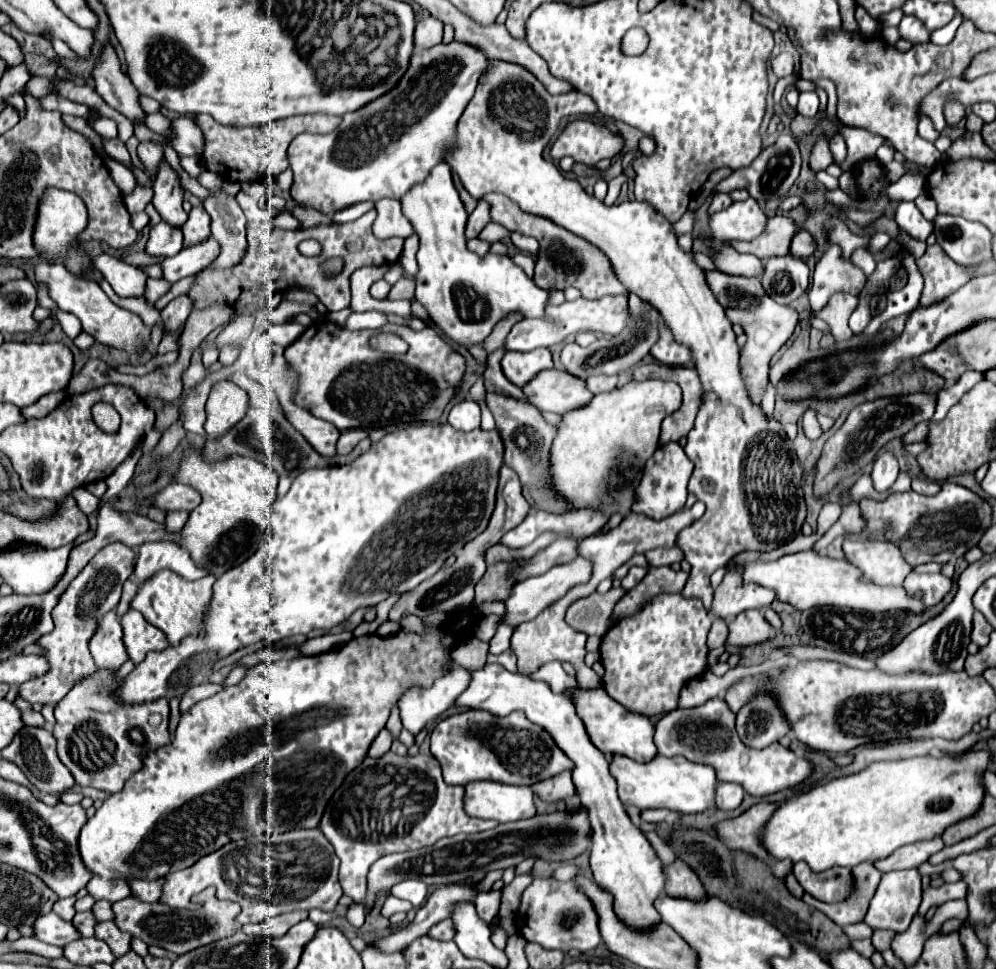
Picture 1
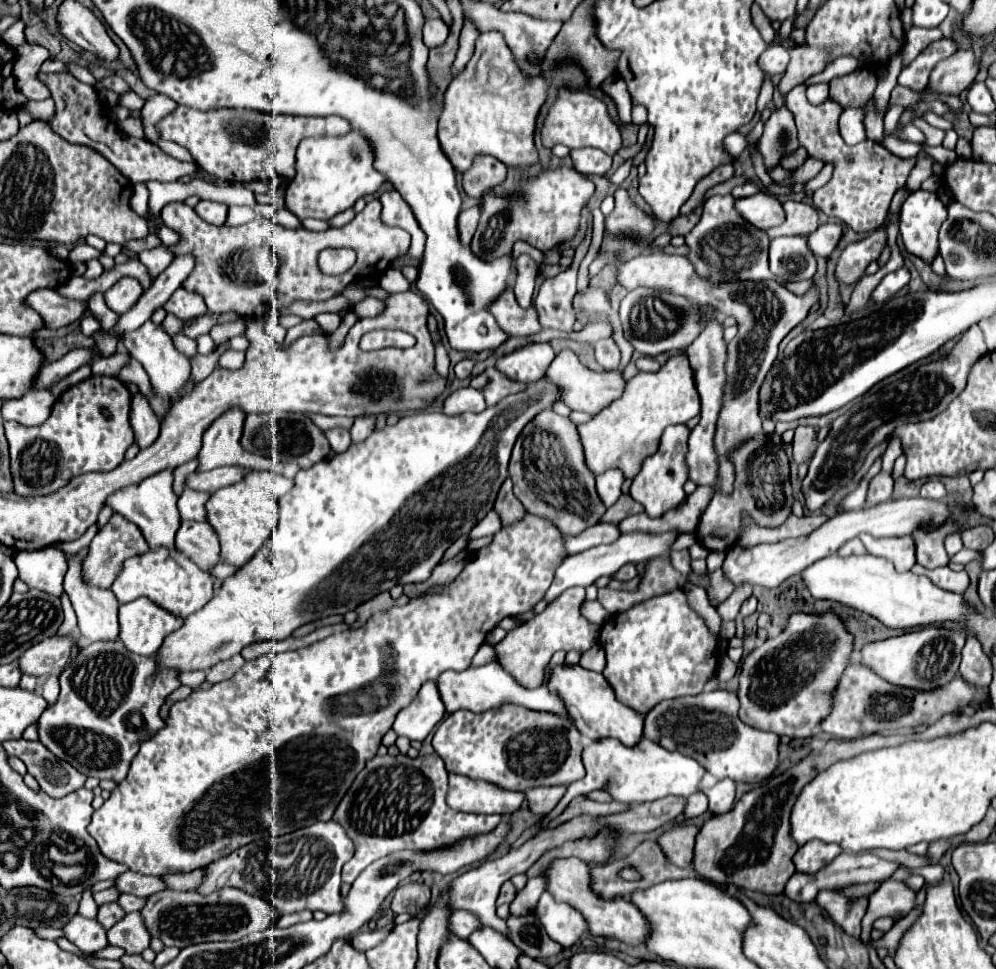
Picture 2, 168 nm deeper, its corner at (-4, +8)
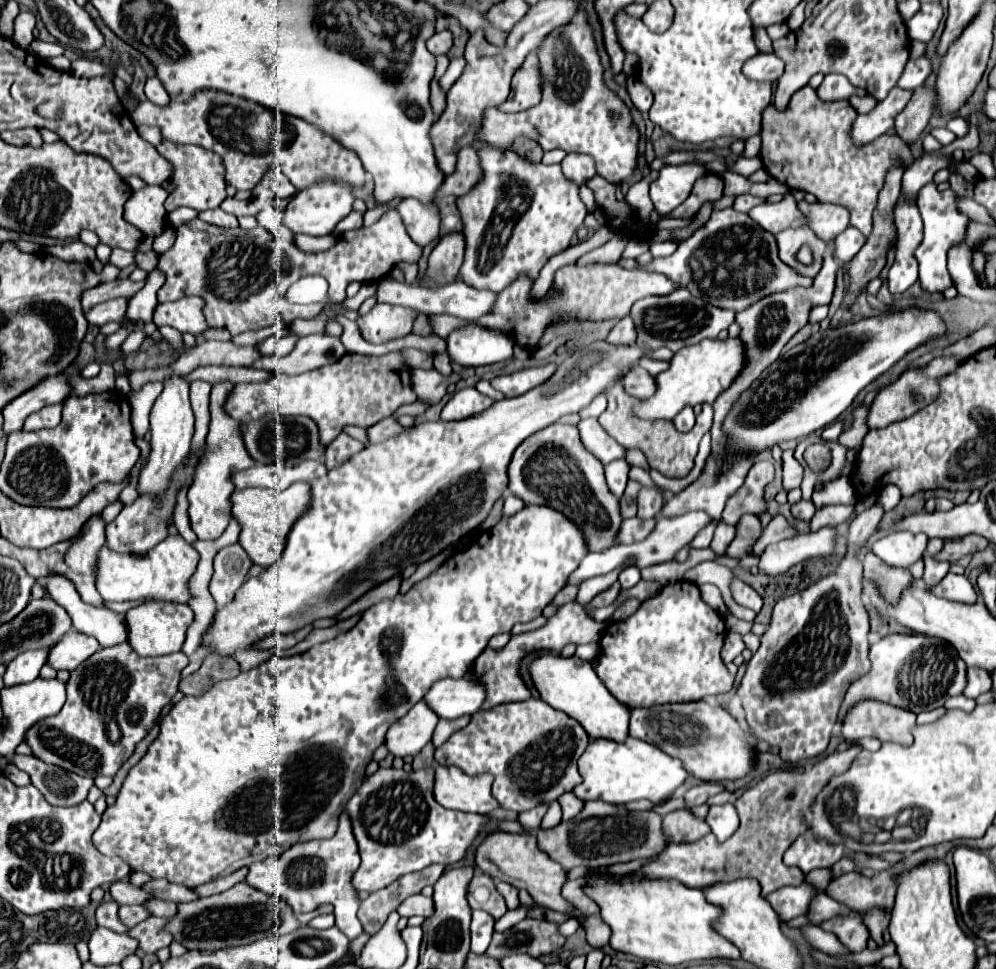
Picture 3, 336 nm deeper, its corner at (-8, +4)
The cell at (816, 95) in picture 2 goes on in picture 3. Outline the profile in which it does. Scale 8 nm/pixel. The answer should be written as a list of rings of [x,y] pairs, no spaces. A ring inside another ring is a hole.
[[[826,75],[816,93],[822,101],[840,101],[840,99],[850,99],[852,95],[860,97],[868,95],[865,89],[852,87],[852,83],[848,83],[844,75]]]

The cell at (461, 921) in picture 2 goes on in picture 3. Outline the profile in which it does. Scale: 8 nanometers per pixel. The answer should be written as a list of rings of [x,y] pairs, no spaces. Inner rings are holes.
[[[474,911],[472,915],[472,951],[484,953],[492,941],[494,933],[494,919],[486,911]]]

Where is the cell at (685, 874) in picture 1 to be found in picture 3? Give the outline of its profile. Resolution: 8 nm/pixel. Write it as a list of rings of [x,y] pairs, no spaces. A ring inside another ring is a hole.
[[[680,809],[680,811],[672,811],[664,817],[662,831],[664,831],[668,843],[674,843],[674,841],[676,843],[694,843],[694,841],[702,839],[704,835],[708,835],[710,827],[706,825],[706,821],[692,817],[690,811]]]

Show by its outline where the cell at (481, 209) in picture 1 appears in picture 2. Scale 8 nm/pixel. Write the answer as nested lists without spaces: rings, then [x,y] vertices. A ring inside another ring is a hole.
[[[472,207],[472,209],[466,209],[458,215],[458,235],[460,235],[460,243],[468,245],[474,231],[476,231],[476,223],[478,223],[478,217],[480,217],[480,211],[478,207]]]

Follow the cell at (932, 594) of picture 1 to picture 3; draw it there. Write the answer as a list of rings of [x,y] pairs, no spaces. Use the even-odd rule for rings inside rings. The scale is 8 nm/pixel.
[[[948,573],[938,585],[930,589],[934,595],[950,599],[950,601],[960,601],[960,603],[974,603],[978,599],[972,583],[968,581],[966,575],[954,575]]]

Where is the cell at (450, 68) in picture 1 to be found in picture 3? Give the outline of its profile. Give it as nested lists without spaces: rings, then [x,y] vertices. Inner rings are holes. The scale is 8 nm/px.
[[[320,179],[320,183],[314,183],[312,187],[306,187],[298,191],[284,213],[284,225],[292,233],[306,233],[306,235],[328,235],[332,229],[342,221],[350,211],[354,203],[356,187],[338,179]]]

